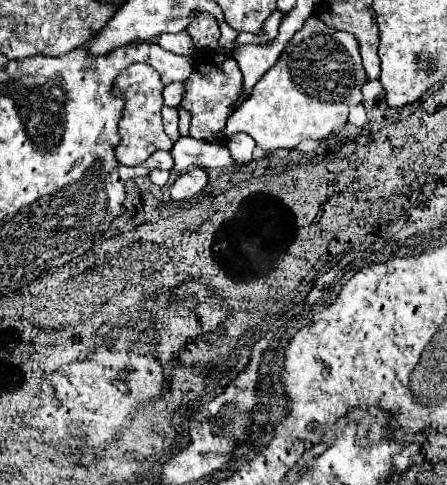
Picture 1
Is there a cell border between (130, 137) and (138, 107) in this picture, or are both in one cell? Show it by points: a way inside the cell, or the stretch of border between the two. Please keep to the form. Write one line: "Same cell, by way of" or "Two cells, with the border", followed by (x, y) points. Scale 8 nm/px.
Same cell, by way of (138, 123)

